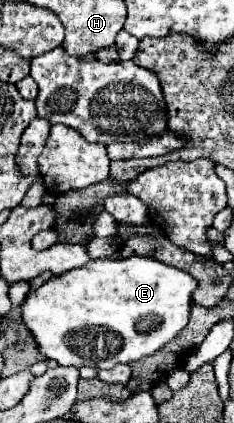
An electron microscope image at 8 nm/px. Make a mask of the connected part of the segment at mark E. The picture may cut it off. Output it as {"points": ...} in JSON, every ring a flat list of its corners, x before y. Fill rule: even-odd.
{"points":[[132,256,126,260,94,260,94,264,88,264,86,268,70,270,58,276,58,280,50,278,38,290,28,292,20,318,34,334,40,352,46,358,58,360,60,366,114,368,116,364,130,364,152,356,162,346,172,342,188,324,192,294,196,288,198,280,192,274,150,256]]}

